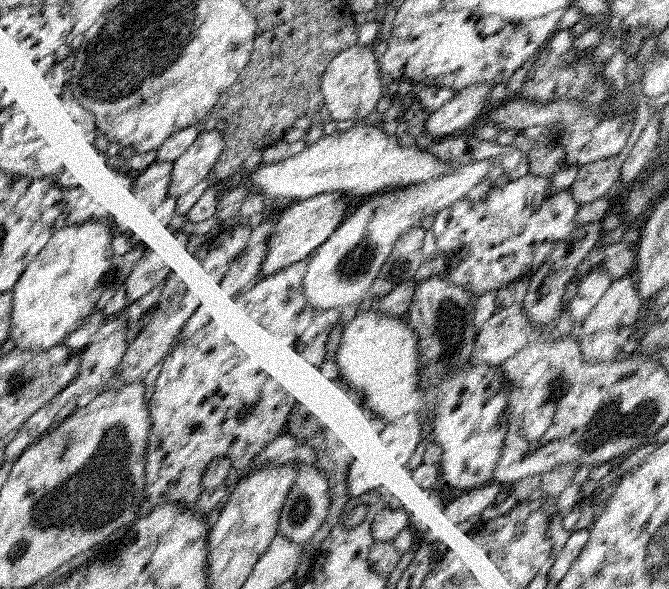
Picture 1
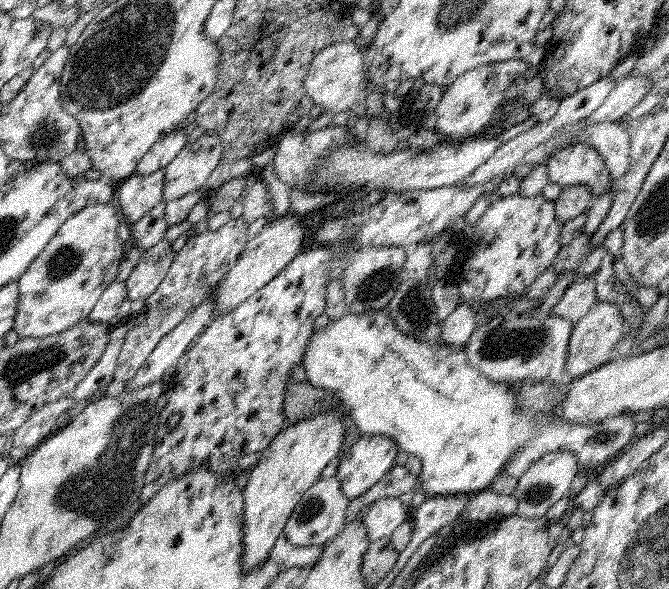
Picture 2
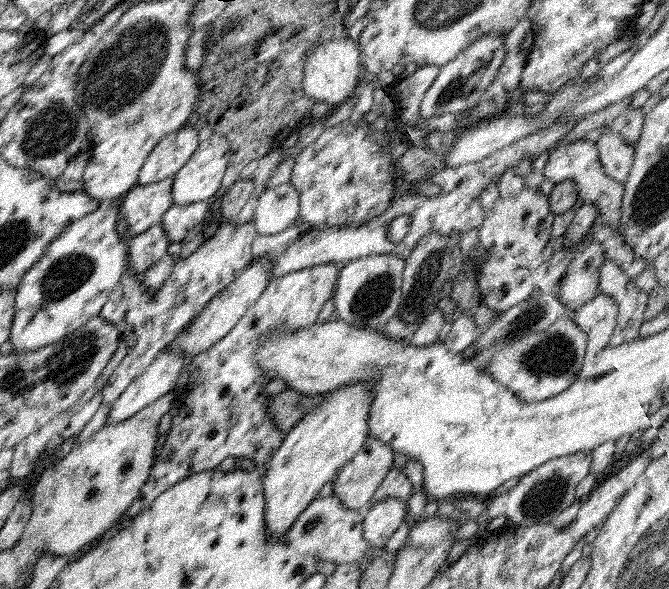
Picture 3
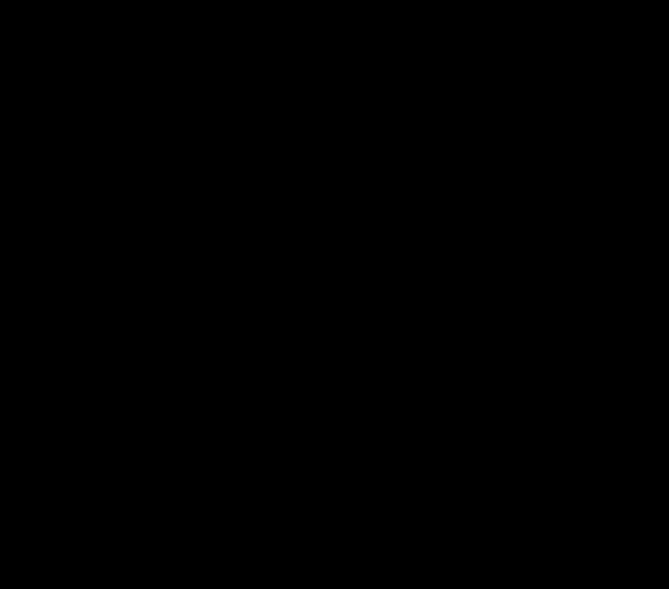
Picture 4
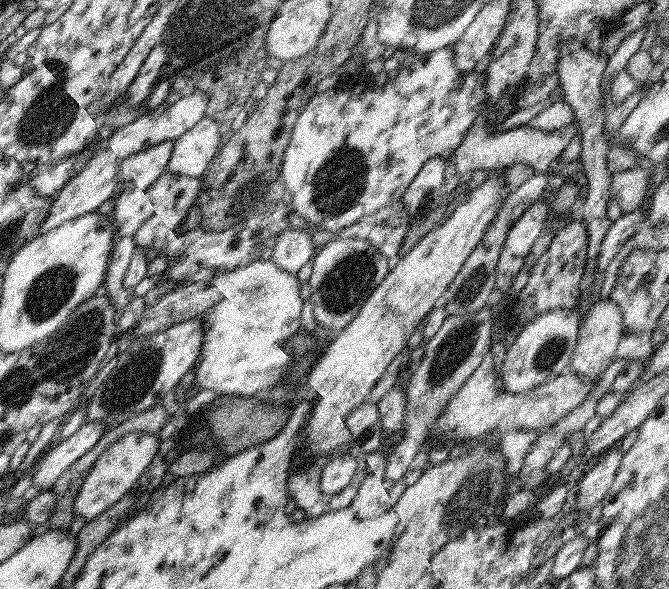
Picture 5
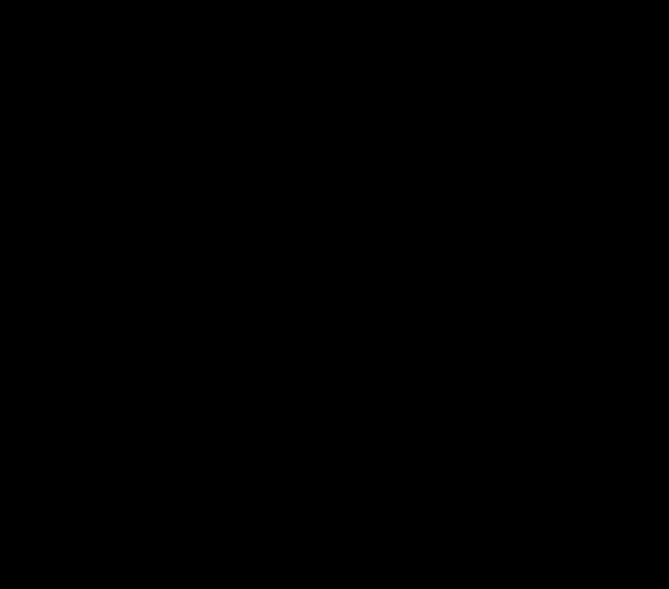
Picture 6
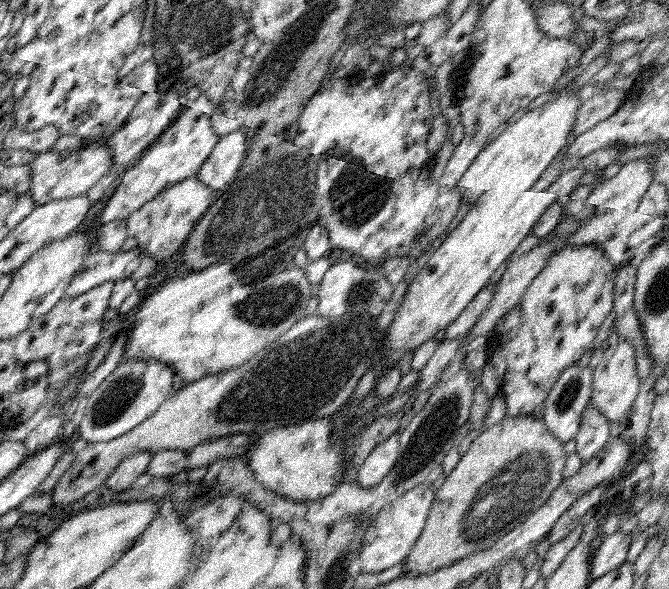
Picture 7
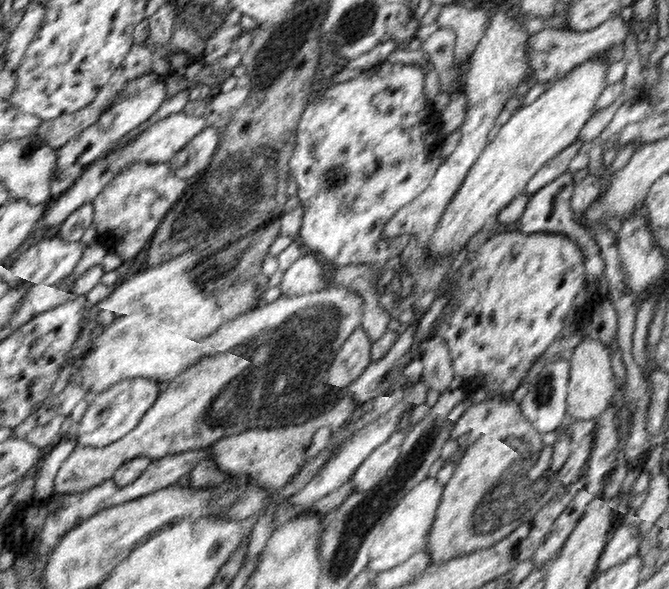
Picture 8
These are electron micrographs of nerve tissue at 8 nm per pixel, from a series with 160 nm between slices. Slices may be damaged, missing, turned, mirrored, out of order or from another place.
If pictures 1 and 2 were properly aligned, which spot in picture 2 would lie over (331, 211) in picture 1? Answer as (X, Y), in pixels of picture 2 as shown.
(323, 218)

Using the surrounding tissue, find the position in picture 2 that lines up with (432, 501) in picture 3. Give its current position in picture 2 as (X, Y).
(426, 491)

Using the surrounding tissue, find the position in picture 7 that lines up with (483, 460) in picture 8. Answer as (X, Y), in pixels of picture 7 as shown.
(484, 458)

